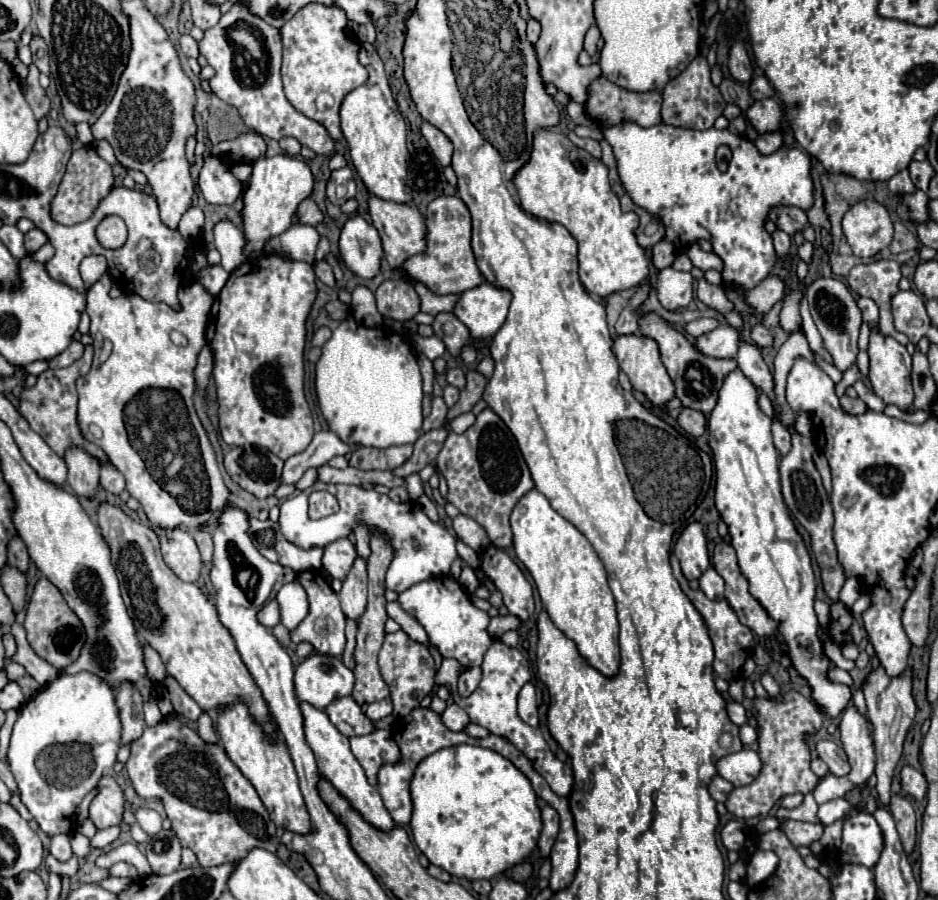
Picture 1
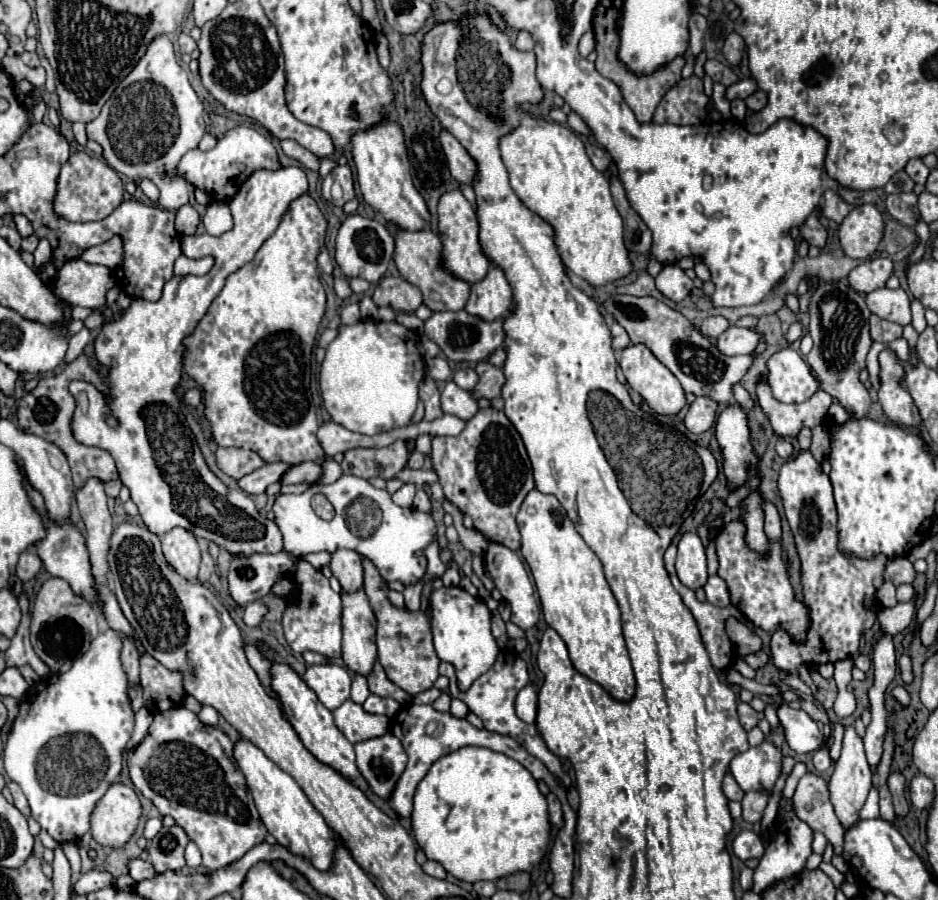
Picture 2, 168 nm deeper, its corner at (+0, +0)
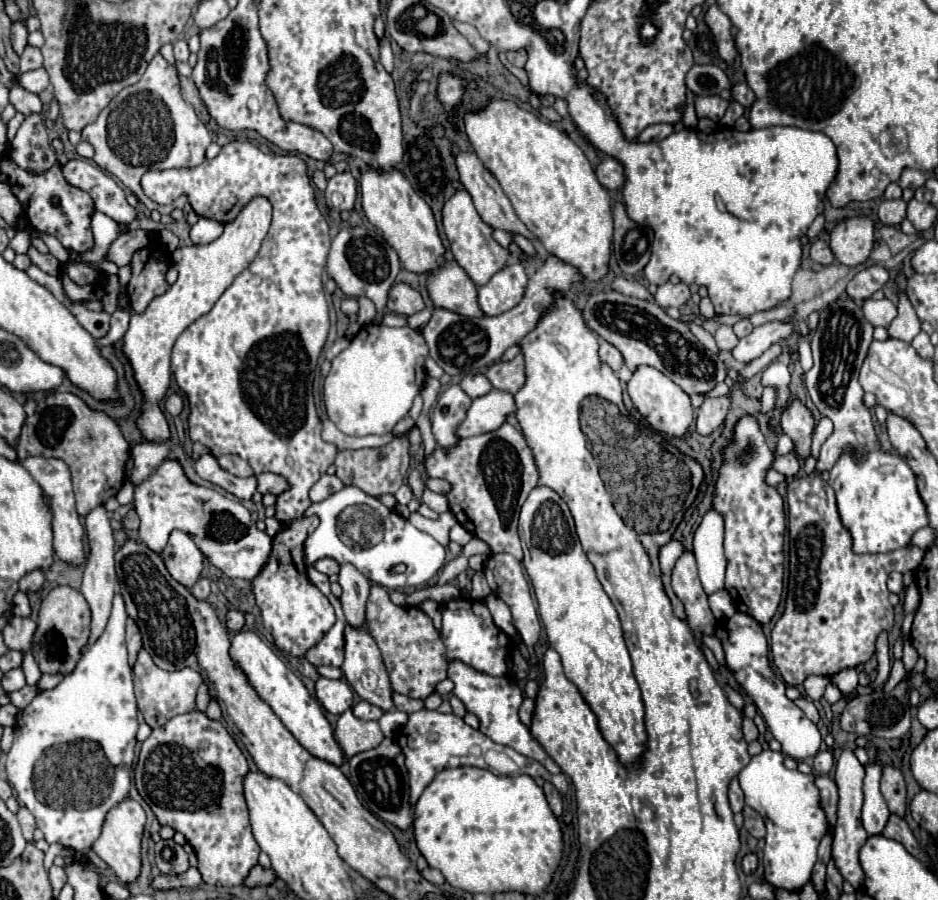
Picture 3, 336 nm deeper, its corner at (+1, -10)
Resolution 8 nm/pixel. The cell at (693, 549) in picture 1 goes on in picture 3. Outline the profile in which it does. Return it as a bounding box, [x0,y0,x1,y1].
[671,550,717,636]

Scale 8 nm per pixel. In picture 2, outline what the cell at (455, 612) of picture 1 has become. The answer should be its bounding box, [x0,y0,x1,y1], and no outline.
[430,588,498,690]

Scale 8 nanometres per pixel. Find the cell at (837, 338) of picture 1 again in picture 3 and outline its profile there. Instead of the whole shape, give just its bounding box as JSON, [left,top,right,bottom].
[805,296,879,474]

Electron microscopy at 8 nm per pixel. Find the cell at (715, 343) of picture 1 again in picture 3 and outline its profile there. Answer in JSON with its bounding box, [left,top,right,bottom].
[731,322,793,362]

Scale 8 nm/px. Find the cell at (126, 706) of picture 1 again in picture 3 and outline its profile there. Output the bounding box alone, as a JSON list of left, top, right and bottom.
[127,618,141,668]

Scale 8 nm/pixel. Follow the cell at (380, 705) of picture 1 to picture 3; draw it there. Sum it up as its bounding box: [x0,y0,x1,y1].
[353,700,383,720]

